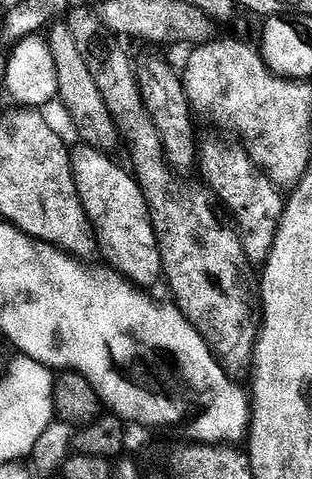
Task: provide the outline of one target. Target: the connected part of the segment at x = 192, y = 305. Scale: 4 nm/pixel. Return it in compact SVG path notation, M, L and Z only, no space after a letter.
M102 51L89 53L88 62L113 126L122 134L122 143L134 166L130 166L132 174L146 199L162 259L164 283L170 286L170 295L182 310L182 319L206 343L224 373L232 380L245 378L254 361L260 323L242 280L242 240L222 227L210 204L211 192L198 183L185 183L182 180L185 178L180 177L166 159L161 135L138 88L135 64L126 59L109 59Z

